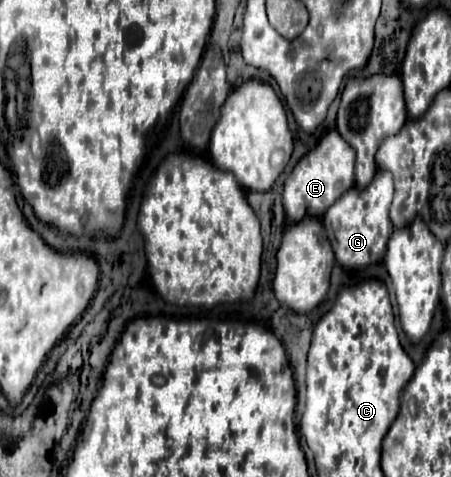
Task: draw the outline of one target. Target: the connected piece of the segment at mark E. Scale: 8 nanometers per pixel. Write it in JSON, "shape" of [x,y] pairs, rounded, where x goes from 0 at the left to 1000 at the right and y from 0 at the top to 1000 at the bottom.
{"shape":[[[734,270],[698,312],[690,312],[645,358],[645,367],[632,379],[627,396],[627,430],[636,447],[636,463],[667,463],[676,447],[694,455],[716,455],[716,447],[769,400],[787,388],[783,371],[783,342],[787,342],[787,317],[761,287],[747,279],[747,270]]]}

